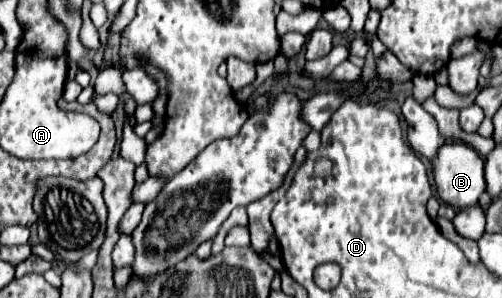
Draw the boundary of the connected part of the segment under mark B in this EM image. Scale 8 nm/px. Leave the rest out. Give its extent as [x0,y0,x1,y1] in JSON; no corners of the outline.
[433,143,485,207]

